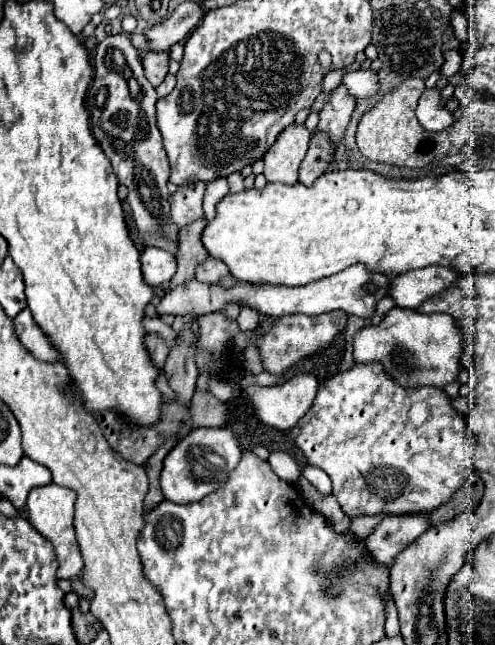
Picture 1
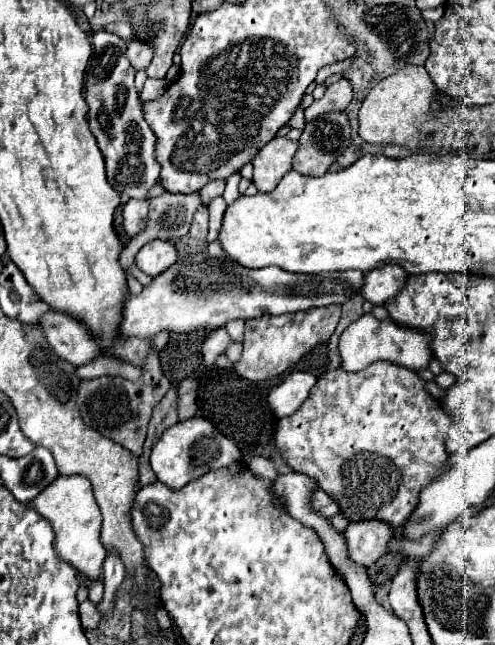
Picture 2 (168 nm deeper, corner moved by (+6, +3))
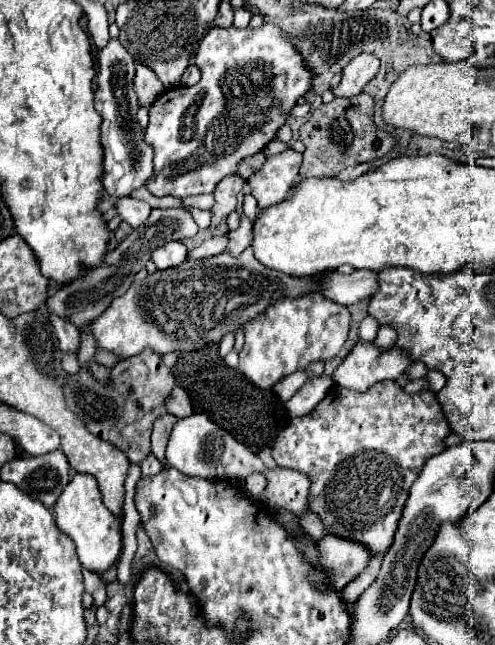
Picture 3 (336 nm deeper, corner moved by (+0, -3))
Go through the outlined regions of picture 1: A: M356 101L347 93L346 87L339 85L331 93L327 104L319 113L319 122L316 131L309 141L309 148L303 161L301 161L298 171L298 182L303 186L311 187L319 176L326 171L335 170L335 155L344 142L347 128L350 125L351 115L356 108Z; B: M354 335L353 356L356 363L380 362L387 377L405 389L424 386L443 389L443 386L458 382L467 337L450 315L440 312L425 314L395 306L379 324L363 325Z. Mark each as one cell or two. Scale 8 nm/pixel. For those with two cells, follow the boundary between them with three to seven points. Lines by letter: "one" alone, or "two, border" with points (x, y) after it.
A: two, border (316, 131), (321, 131), (327, 137), (333, 150), (331, 158), (327, 163), (328, 170)
B: one

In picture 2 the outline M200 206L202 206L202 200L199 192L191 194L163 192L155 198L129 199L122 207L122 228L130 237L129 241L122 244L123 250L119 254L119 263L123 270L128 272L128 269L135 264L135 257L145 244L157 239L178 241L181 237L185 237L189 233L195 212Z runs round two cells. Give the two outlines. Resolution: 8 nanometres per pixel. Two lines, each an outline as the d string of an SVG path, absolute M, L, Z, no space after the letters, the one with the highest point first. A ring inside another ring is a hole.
M163 192L162 195L155 198L148 198L148 200L149 210L145 230L129 238L129 241L124 245L122 244L123 250L119 254L119 263L125 272L128 272L128 269L135 264L135 257L145 244L156 241L157 239L178 241L181 237L185 237L189 233L197 208L202 206L199 192L191 194Z
M131 198L122 208L122 228L130 238L145 230L149 210L148 199Z

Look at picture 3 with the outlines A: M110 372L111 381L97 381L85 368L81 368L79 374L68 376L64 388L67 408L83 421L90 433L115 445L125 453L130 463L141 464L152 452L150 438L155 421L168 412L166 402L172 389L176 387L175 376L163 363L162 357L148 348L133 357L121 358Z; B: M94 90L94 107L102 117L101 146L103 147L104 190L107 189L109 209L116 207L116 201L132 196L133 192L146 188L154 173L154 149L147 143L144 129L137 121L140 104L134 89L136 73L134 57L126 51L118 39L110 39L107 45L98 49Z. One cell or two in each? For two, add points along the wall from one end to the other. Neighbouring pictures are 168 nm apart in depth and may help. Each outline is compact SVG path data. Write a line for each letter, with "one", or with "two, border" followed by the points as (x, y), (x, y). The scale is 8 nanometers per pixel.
A: one
B: one

